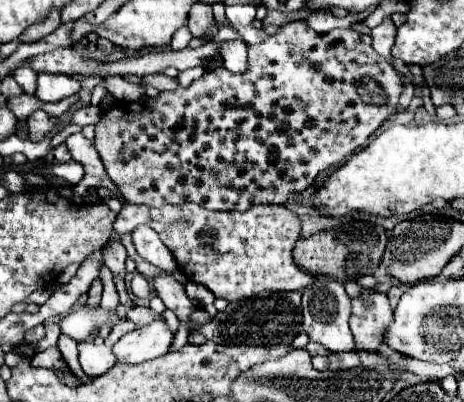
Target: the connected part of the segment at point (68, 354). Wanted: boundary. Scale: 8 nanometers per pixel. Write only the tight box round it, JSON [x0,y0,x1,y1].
[59,336,91,384]

